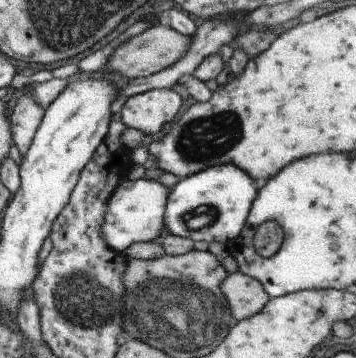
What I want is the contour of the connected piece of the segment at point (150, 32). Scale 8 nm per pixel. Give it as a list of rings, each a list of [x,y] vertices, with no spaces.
[[[165,21],[155,23],[141,34],[123,42],[111,54],[106,64],[111,66],[120,75],[132,79],[148,77],[153,73],[158,73],[160,70],[171,66],[176,60],[179,60],[185,54],[185,51],[188,50],[188,46],[192,42],[193,37],[194,34],[190,37],[173,30]]]

